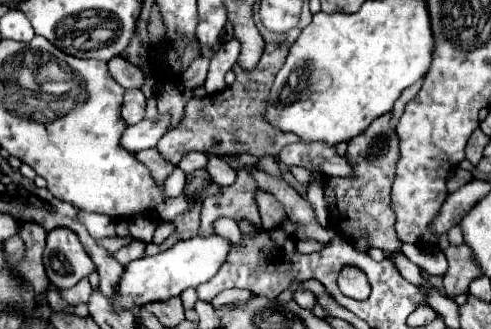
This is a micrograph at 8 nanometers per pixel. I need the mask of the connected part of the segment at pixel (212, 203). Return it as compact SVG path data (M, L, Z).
M247 168L237 170L237 180L231 186L219 186L217 194L203 200L199 234L211 234L213 220L219 216L229 216L233 220L249 218L251 222L261 226L259 206L255 202L257 190L259 186L253 174Z

